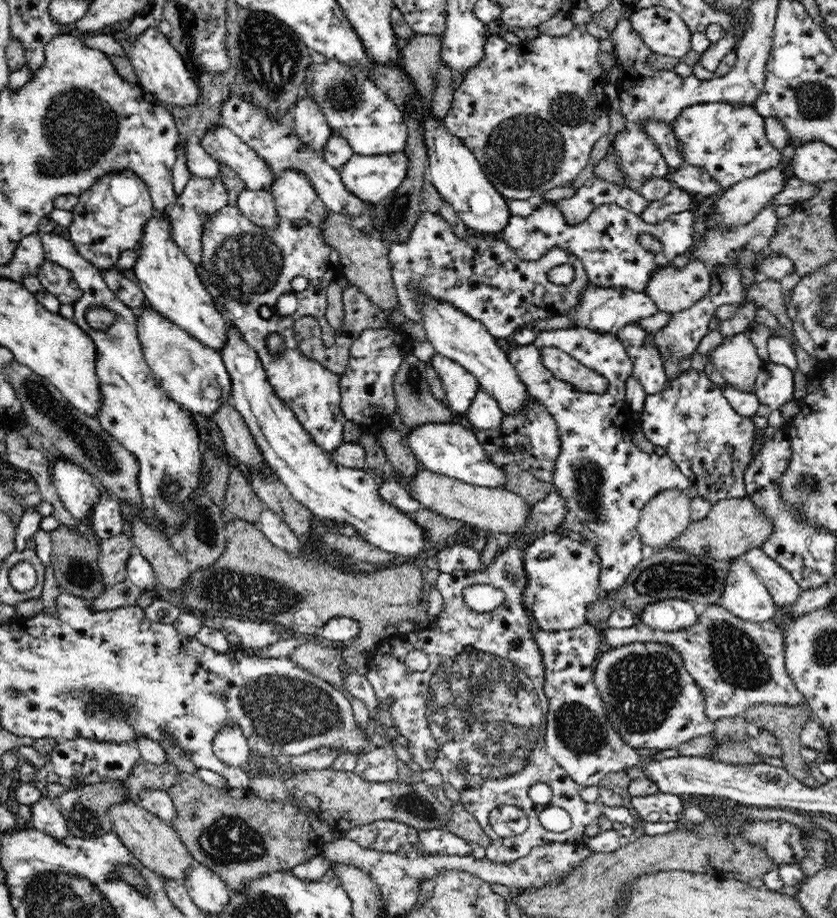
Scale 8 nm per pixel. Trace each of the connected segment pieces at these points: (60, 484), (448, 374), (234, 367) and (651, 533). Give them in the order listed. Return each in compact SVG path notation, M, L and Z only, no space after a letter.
M63 458L52 461L51 477L59 499L76 520L86 520L90 510L100 500L101 493L96 484L92 482L92 475L84 472L82 468Z
M439 353L432 356L430 362L432 362L434 371L438 373L440 380L442 380L444 390L446 391L444 404L459 419L463 419L466 416L474 395L480 390L477 378L454 360L450 360L446 356L441 356Z
M228 324L228 328L229 341L220 354L231 376L230 403L242 415L268 467L285 484L294 500L322 521L352 526L359 538L380 551L402 556L409 561L416 560L416 554L427 546L424 528L410 514L380 497L378 482L372 471L336 464L329 458L328 452L316 446L312 437L298 423L296 415L274 394L256 353L232 324Z
M670 488L642 508L636 529L648 552L664 549L688 528L690 505L683 490Z

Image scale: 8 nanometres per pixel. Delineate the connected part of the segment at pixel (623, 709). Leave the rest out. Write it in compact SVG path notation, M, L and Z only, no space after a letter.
M636 641L618 648L604 649L593 668L593 684L603 700L607 720L619 738L632 748L668 750L694 737L713 732L713 721L705 716L702 687L684 666L684 659L676 648L660 641Z

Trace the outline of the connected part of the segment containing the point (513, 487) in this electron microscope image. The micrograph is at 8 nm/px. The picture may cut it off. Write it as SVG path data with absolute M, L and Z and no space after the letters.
M508 464L504 470L507 477L502 489L520 495L530 507L554 492L551 482L536 478L532 472L524 470L517 464Z

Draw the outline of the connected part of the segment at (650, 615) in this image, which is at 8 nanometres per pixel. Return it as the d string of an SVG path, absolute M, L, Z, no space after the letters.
M664 599L648 604L637 619L654 630L672 632L690 628L698 622L699 607L680 599Z

